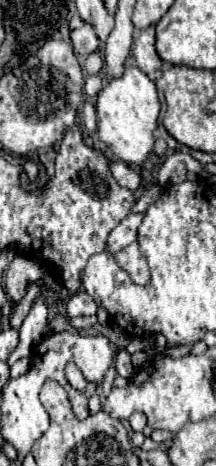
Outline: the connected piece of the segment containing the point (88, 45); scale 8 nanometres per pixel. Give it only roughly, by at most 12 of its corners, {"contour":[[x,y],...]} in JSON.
{"contour":[[90,23],[72,31],[72,43],[80,57],[98,51],[100,39]]}

